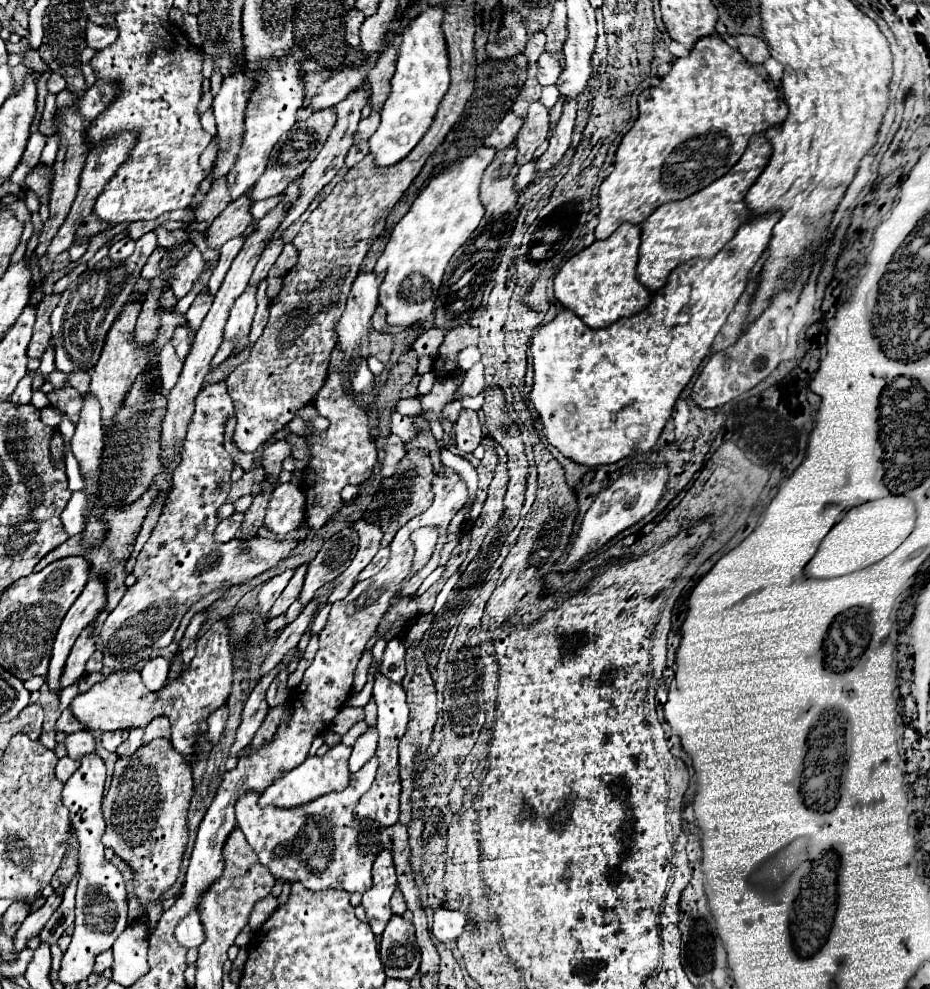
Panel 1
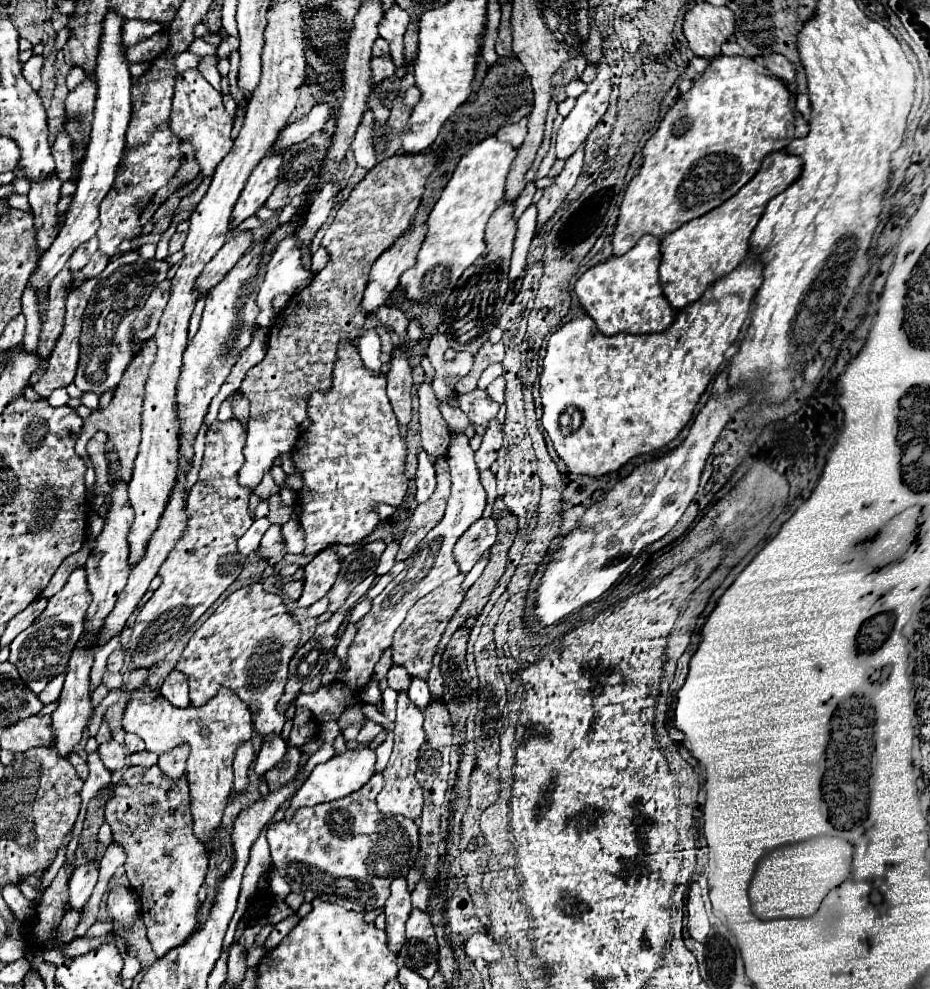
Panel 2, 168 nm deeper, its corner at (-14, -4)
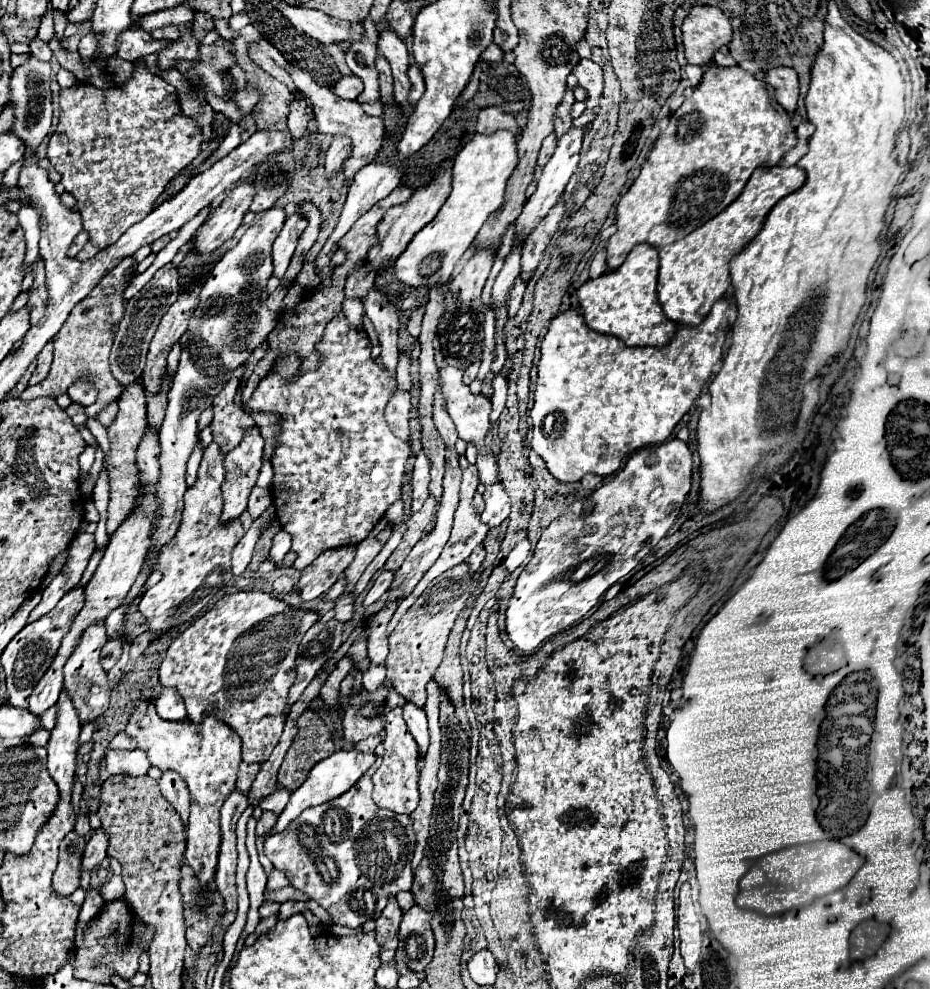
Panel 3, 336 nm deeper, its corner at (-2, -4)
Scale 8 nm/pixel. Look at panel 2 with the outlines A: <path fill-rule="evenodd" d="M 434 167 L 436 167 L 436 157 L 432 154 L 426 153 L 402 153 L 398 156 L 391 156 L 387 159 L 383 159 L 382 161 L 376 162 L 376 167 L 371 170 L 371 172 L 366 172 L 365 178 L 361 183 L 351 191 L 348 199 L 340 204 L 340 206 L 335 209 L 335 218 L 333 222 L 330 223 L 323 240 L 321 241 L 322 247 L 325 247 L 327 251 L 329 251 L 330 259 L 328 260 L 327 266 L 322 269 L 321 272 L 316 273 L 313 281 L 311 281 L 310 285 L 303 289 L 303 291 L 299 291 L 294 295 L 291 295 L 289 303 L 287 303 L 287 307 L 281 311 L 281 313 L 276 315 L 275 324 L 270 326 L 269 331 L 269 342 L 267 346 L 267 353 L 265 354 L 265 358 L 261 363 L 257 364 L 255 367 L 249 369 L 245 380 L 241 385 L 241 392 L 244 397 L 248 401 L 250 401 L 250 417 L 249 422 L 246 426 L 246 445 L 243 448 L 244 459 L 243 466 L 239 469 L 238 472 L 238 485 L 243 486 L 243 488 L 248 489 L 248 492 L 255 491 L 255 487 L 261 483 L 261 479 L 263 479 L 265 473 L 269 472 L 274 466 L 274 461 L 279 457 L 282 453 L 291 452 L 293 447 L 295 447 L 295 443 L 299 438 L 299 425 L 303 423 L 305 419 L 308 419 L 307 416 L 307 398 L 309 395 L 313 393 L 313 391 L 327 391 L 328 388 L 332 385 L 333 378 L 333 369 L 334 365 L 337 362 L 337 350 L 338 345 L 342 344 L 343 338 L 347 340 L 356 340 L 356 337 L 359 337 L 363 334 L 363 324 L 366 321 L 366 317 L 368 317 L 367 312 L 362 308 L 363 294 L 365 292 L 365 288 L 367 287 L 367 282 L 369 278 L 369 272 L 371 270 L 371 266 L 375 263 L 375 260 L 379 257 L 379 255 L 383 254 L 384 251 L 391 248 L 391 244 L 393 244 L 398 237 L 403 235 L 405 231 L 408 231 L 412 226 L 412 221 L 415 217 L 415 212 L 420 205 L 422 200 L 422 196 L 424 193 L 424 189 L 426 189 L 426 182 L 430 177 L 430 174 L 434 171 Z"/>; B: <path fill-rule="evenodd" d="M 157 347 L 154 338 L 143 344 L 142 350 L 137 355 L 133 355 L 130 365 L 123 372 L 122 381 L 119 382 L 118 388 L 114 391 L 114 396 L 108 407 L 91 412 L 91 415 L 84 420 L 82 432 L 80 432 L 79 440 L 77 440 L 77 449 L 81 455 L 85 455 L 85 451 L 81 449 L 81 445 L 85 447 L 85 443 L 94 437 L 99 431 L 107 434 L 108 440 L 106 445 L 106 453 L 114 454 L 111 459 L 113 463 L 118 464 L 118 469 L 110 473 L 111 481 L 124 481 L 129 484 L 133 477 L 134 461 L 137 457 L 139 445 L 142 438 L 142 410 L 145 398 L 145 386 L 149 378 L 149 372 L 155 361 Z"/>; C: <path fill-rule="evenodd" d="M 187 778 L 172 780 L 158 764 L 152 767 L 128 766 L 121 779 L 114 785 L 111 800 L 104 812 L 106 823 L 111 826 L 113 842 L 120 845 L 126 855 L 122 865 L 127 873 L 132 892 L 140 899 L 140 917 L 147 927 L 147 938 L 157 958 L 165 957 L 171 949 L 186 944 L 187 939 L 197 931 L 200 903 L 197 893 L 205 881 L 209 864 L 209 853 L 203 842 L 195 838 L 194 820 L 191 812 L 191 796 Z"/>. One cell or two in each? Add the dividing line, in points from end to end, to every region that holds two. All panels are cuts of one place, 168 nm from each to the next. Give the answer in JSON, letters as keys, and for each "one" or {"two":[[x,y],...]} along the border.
{"A":"one","B":"one","C":"one"}

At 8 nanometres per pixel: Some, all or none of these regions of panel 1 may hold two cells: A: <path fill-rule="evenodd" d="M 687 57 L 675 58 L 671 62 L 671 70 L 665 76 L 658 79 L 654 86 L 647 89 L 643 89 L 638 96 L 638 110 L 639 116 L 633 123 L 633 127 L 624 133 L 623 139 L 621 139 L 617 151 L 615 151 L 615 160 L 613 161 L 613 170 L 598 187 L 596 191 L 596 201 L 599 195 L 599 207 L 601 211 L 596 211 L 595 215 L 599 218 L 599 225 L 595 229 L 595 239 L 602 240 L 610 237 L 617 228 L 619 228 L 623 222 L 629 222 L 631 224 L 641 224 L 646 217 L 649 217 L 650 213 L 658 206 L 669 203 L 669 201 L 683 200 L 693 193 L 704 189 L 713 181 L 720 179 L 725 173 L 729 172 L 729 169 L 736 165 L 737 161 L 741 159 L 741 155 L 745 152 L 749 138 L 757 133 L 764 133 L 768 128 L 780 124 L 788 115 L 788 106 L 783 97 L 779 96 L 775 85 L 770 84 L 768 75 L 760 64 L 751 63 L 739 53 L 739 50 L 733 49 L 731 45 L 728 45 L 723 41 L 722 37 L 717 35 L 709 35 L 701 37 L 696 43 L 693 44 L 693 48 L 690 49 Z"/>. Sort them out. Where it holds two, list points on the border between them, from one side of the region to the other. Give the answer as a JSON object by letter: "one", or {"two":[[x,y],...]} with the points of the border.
{"A":"one"}

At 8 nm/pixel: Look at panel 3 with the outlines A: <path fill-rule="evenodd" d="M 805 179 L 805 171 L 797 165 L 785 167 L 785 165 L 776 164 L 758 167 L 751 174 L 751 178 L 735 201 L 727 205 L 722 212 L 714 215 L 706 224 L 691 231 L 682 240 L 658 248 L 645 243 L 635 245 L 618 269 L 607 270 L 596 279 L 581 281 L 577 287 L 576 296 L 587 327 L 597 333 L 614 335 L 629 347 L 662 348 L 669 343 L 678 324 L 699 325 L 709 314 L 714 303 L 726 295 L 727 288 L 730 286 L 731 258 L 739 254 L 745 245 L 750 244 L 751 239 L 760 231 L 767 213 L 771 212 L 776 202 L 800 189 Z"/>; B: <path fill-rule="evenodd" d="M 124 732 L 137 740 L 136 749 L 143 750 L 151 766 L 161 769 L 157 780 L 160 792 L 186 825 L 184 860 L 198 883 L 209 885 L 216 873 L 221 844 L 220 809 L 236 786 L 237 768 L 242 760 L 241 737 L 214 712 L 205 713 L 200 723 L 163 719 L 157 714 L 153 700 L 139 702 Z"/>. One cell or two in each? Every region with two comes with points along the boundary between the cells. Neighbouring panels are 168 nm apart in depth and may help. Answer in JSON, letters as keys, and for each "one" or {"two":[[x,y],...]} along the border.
{"A":{"two":[[658,248],[657,256],[659,263],[655,287],[657,300],[664,314],[677,324]]},"B":{"two":[[161,772],[164,769],[174,770],[186,785],[189,793],[189,811],[186,825]]}}

